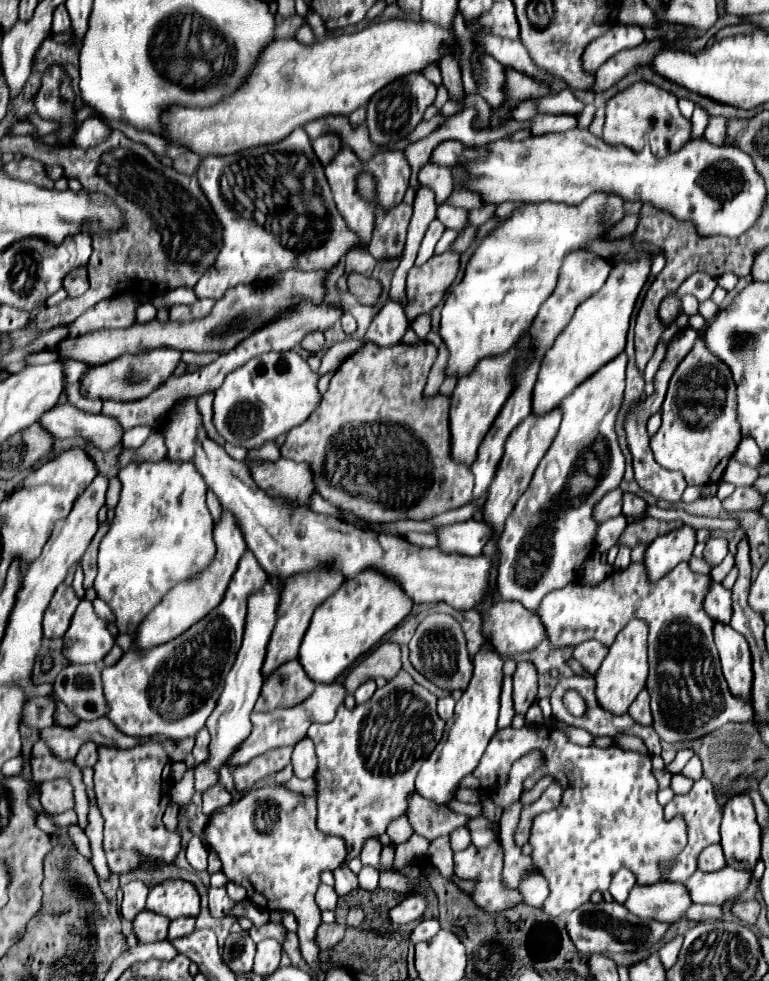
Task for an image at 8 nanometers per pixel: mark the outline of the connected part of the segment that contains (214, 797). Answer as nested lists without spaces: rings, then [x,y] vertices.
[[[214,784],[204,792],[204,814],[210,816],[214,810],[228,806],[230,802],[232,802],[232,794],[222,784]]]

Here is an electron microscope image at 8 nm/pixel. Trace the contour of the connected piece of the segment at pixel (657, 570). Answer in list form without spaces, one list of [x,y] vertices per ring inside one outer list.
[[[682,526],[664,536],[658,536],[646,550],[644,562],[650,580],[660,580],[680,562],[688,562],[696,546],[696,530]]]

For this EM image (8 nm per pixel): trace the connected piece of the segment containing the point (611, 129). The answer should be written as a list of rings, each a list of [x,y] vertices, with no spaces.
[[[636,82],[630,86],[630,90],[620,92],[606,102],[606,124],[602,140],[608,140],[612,146],[626,146],[634,152],[640,152],[648,144],[656,156],[664,158],[670,152],[680,150],[690,140],[690,128],[692,122],[682,118],[678,100],[670,92],[650,82]]]

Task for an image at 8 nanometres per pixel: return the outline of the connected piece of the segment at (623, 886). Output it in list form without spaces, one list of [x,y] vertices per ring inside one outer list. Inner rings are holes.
[[[622,868],[620,872],[616,872],[616,874],[614,874],[614,878],[612,878],[612,882],[610,882],[608,892],[612,894],[614,902],[624,904],[624,902],[626,902],[626,898],[628,898],[628,894],[630,894],[630,890],[634,888],[634,884],[636,884],[636,880],[634,880],[632,872],[628,872],[628,868]]]

